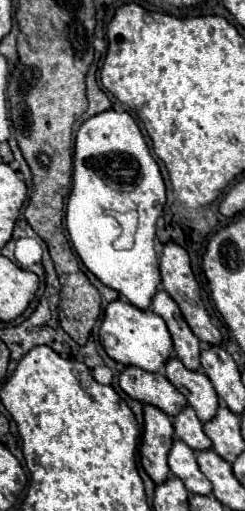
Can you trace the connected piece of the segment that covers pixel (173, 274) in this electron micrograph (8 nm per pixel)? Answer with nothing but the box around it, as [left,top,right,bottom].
[160,242,222,346]

